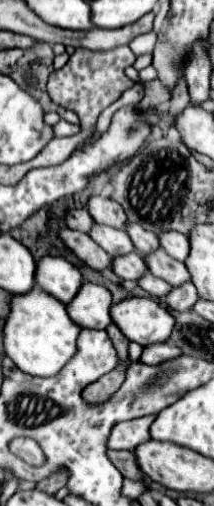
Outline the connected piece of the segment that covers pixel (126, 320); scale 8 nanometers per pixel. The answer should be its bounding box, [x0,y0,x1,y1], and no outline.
[111,297,173,347]

